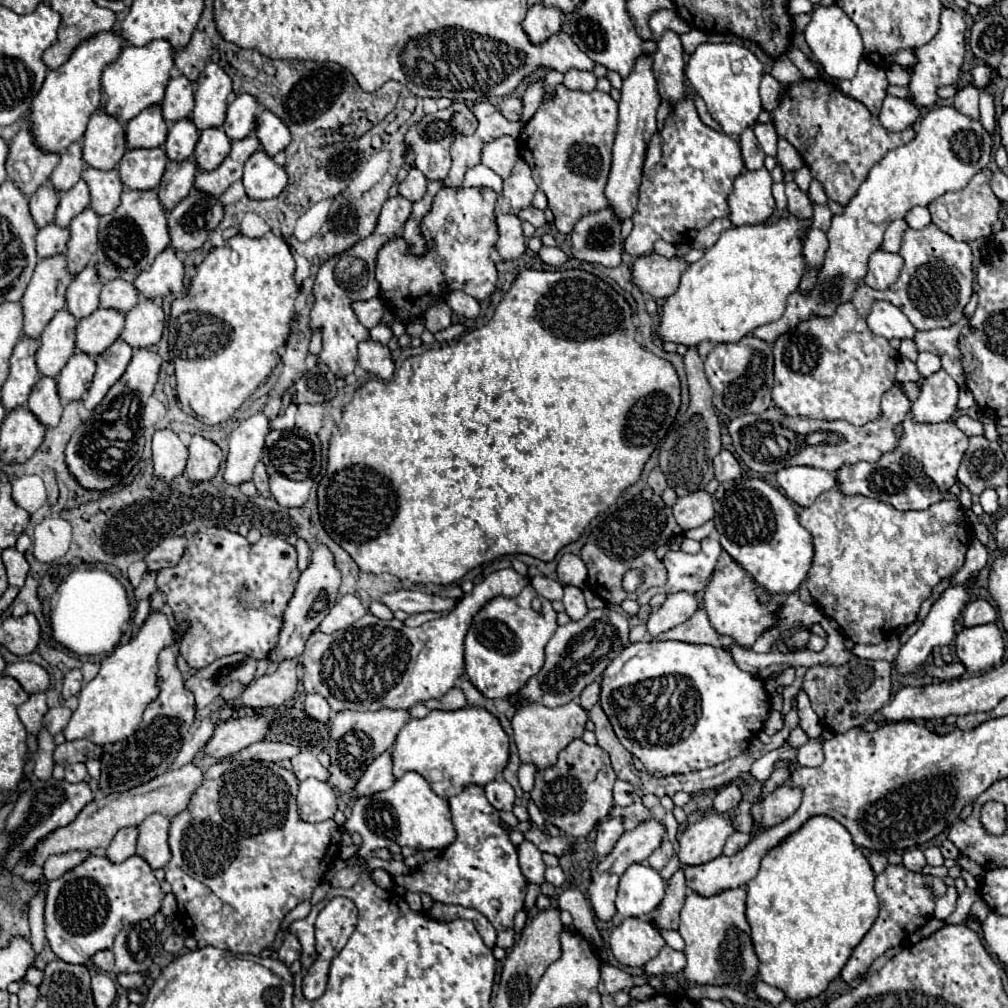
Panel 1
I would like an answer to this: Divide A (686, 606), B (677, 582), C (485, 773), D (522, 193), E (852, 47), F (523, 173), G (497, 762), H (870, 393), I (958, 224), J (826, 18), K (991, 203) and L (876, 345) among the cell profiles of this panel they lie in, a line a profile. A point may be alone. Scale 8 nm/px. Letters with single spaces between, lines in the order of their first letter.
A
B
C G
D F
E J
H L
I K

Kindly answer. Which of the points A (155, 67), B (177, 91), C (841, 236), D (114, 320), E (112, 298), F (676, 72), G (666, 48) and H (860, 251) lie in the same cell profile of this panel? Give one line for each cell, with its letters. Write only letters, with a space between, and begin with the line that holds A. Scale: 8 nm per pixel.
A
B
C H
D
E
F G

